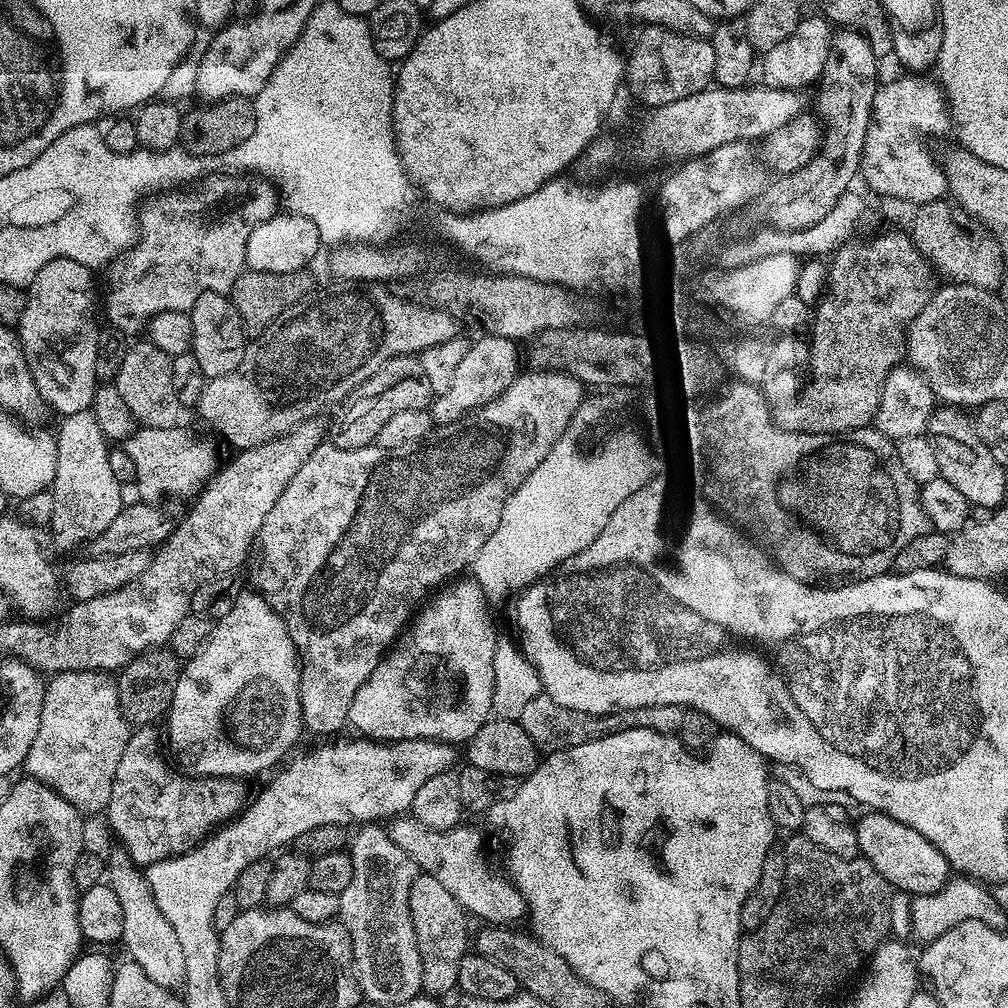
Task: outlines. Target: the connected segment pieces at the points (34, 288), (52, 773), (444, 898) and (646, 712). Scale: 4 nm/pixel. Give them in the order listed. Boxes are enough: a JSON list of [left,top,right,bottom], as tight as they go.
[[18,256,101,360],[22,671,130,818],[410,874,470,998],[519,694,685,754]]

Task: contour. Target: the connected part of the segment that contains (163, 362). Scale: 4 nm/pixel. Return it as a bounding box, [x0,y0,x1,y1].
[114,342,182,428]

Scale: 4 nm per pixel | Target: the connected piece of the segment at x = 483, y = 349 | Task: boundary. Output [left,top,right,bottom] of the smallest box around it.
[430,335,518,425]

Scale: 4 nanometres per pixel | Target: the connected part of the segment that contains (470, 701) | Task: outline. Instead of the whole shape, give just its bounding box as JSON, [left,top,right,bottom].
[348,578,498,746]

